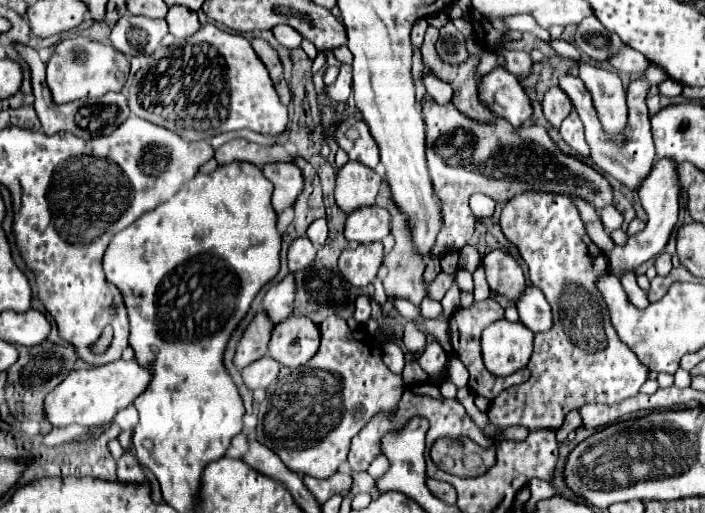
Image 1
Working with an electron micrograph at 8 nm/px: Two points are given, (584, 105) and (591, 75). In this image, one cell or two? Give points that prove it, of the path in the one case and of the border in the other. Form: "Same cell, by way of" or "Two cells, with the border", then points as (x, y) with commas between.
Two cells, with the border (578, 77), (583, 80), (587, 90), (591, 93), (593, 104), (597, 109), (598, 119), (601, 121), (604, 131), (611, 135)

